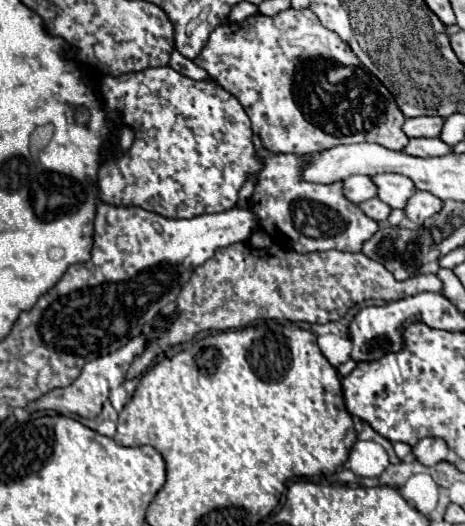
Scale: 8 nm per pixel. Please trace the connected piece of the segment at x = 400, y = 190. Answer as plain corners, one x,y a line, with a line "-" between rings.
384,173
384,175
376,175
372,179
378,185
378,197
394,209
402,209
404,203
408,203
408,199
418,191
416,185
412,183
412,179
408,179
406,175

